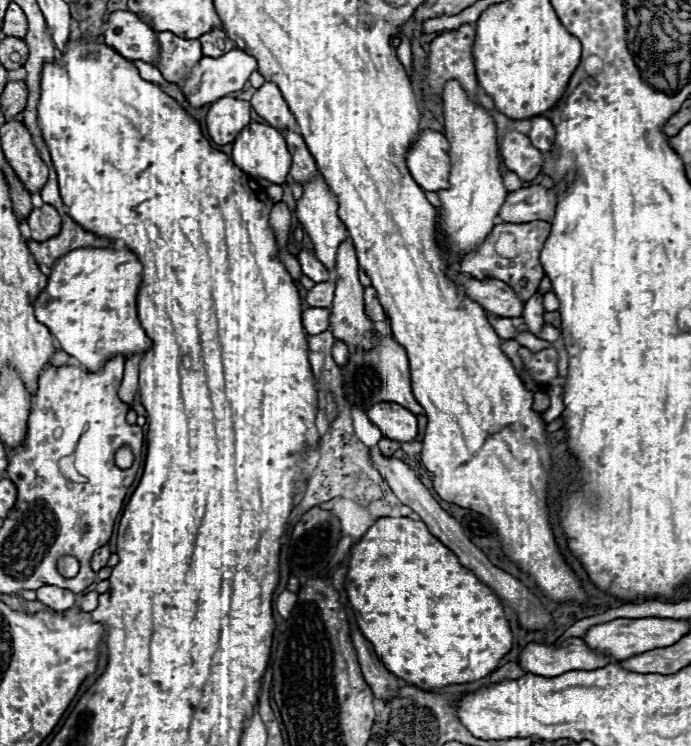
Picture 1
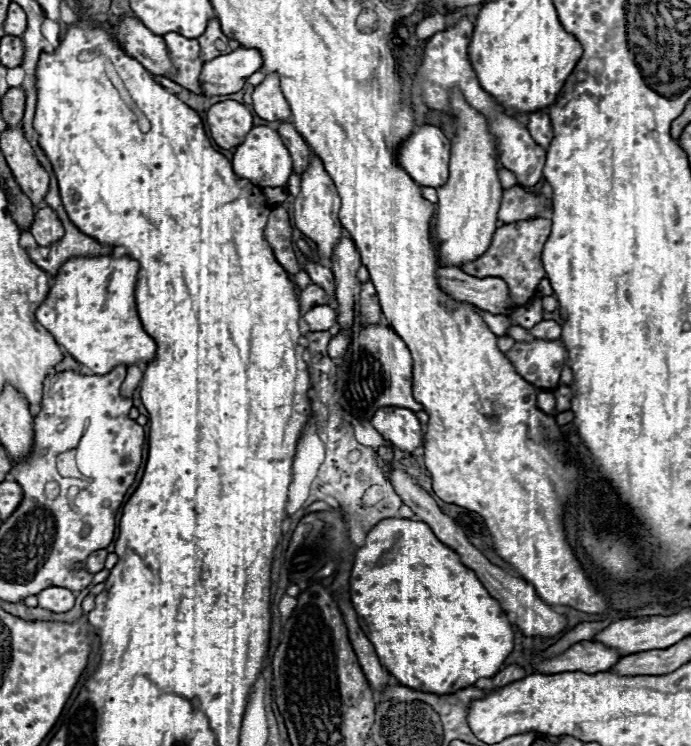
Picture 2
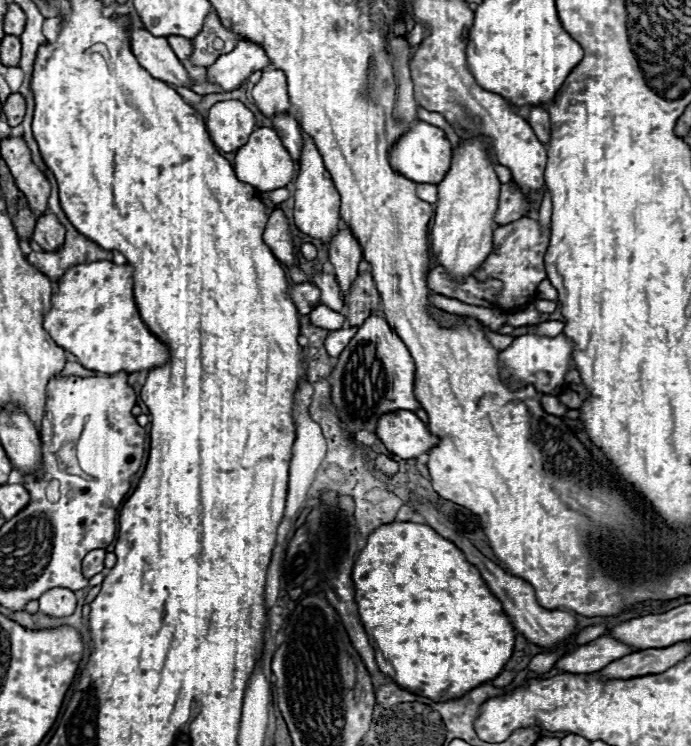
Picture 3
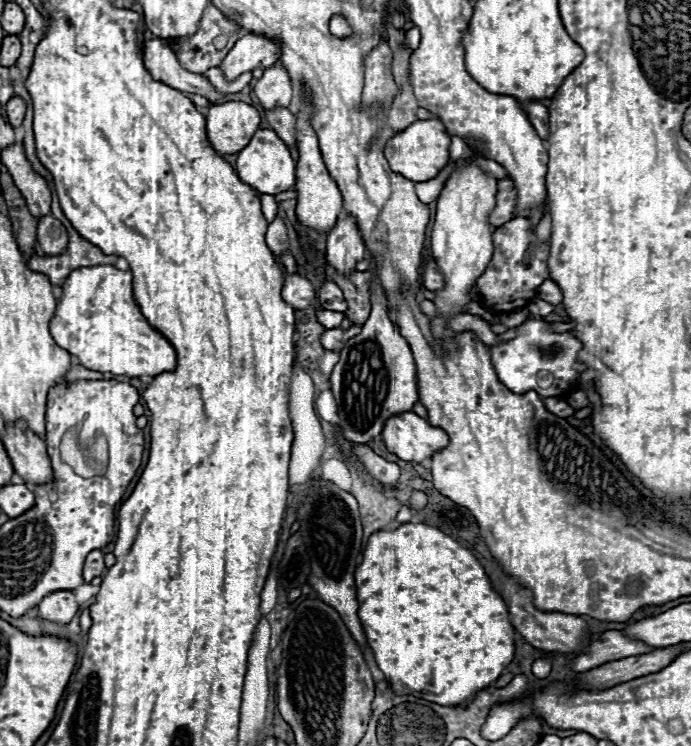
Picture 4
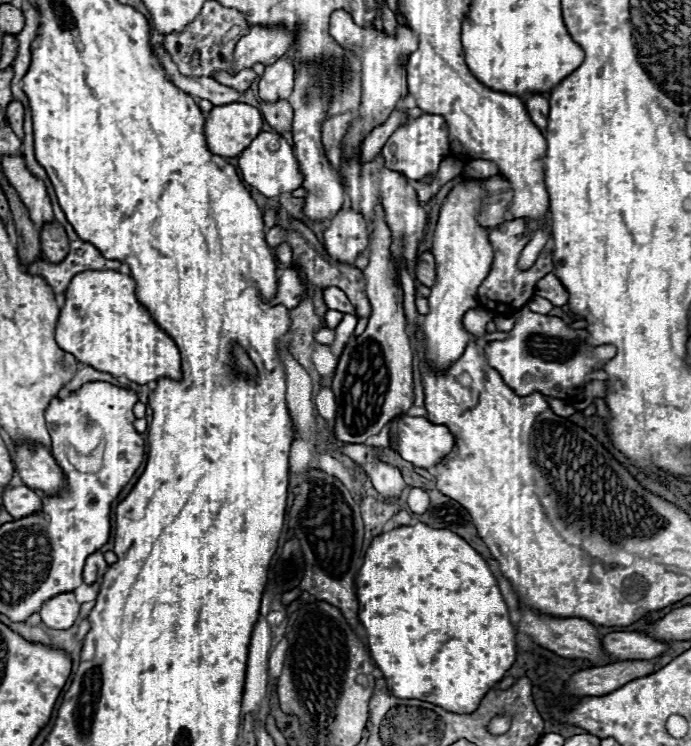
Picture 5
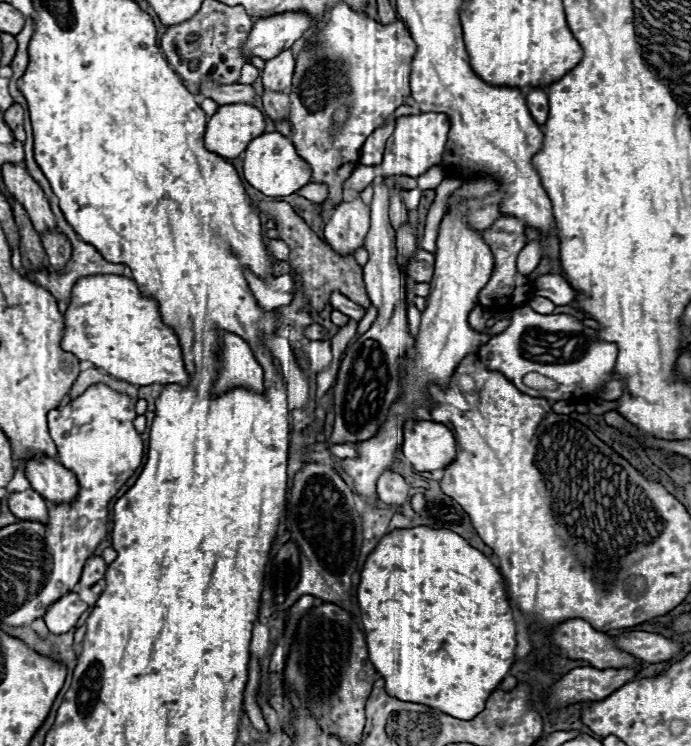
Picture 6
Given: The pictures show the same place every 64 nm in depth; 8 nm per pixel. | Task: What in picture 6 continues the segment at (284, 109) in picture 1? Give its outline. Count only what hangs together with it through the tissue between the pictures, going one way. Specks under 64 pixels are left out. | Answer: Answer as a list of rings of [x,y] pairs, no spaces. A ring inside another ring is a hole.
[[[284,50],[280,52],[280,56],[266,60],[266,68],[262,72],[264,88],[288,94],[292,86],[292,74],[294,74],[294,54],[292,50]]]

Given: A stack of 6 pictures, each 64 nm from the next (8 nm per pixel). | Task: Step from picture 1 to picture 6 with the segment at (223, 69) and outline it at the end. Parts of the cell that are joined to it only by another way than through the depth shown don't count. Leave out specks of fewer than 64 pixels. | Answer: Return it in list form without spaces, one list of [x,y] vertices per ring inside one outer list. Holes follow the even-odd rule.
[[[304,10],[258,18],[248,36],[244,56],[260,56],[262,60],[270,60],[282,50],[288,50],[298,38],[304,36],[306,30],[314,26],[316,20]]]

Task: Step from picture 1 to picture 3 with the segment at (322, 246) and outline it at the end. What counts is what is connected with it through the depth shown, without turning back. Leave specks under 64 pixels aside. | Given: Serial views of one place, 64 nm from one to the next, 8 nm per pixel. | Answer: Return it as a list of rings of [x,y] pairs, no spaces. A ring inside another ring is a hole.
[[[302,132],[304,138],[304,146],[302,146],[302,156],[300,156],[300,172],[294,184],[294,222],[296,226],[314,236],[320,238],[324,244],[328,244],[328,240],[338,232],[338,224],[340,224],[340,194],[334,188],[332,178],[328,176],[328,170],[324,168],[322,156],[316,150],[314,140]]]

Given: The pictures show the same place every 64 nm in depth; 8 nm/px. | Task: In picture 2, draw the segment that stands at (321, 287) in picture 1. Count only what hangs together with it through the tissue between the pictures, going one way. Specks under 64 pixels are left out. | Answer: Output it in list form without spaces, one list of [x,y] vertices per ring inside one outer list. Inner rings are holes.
[[[310,284],[306,288],[302,288],[298,294],[296,294],[298,302],[300,302],[300,310],[302,312],[308,312],[312,310],[314,306],[320,306],[320,304],[326,304],[326,292],[316,286],[316,284]]]

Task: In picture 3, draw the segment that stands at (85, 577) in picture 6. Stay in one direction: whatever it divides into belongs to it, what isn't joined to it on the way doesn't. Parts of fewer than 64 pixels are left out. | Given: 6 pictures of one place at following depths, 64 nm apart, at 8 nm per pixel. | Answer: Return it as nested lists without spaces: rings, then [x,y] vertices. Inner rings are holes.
[[[92,550],[92,552],[88,552],[84,562],[82,562],[84,576],[92,578],[94,574],[102,572],[104,570],[104,556],[106,556],[106,550]]]

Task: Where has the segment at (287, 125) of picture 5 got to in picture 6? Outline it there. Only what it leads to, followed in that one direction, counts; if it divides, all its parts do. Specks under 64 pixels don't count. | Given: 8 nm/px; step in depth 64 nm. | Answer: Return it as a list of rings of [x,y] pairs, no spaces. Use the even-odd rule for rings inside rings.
[[[262,92],[262,102],[264,102],[264,112],[272,118],[272,120],[288,120],[288,94],[284,92]]]

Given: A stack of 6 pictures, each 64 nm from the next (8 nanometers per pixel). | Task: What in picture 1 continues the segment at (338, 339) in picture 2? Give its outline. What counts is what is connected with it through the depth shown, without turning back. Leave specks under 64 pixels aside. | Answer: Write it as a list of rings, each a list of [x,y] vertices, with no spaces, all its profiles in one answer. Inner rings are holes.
[[[336,340],[334,342],[334,346],[332,346],[332,356],[334,356],[334,360],[342,366],[342,364],[346,364],[346,360],[348,360],[348,348],[346,348],[346,344],[342,342],[342,340]]]

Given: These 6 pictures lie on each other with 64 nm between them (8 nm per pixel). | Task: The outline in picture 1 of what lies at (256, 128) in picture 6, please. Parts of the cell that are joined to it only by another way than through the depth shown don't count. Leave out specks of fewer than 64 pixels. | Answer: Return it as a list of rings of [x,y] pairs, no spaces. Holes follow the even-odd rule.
[[[236,98],[216,100],[206,114],[208,134],[220,146],[232,144],[248,124],[250,124],[250,102]]]

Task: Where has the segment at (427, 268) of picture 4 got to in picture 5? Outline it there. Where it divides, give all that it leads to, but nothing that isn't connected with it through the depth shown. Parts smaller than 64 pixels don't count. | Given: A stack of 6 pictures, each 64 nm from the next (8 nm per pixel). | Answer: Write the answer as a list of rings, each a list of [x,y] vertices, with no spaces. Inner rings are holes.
[[[422,252],[418,254],[418,260],[416,260],[416,268],[414,268],[414,276],[420,284],[424,286],[432,286],[434,280],[436,280],[436,270],[434,270],[434,256],[430,252]]]

